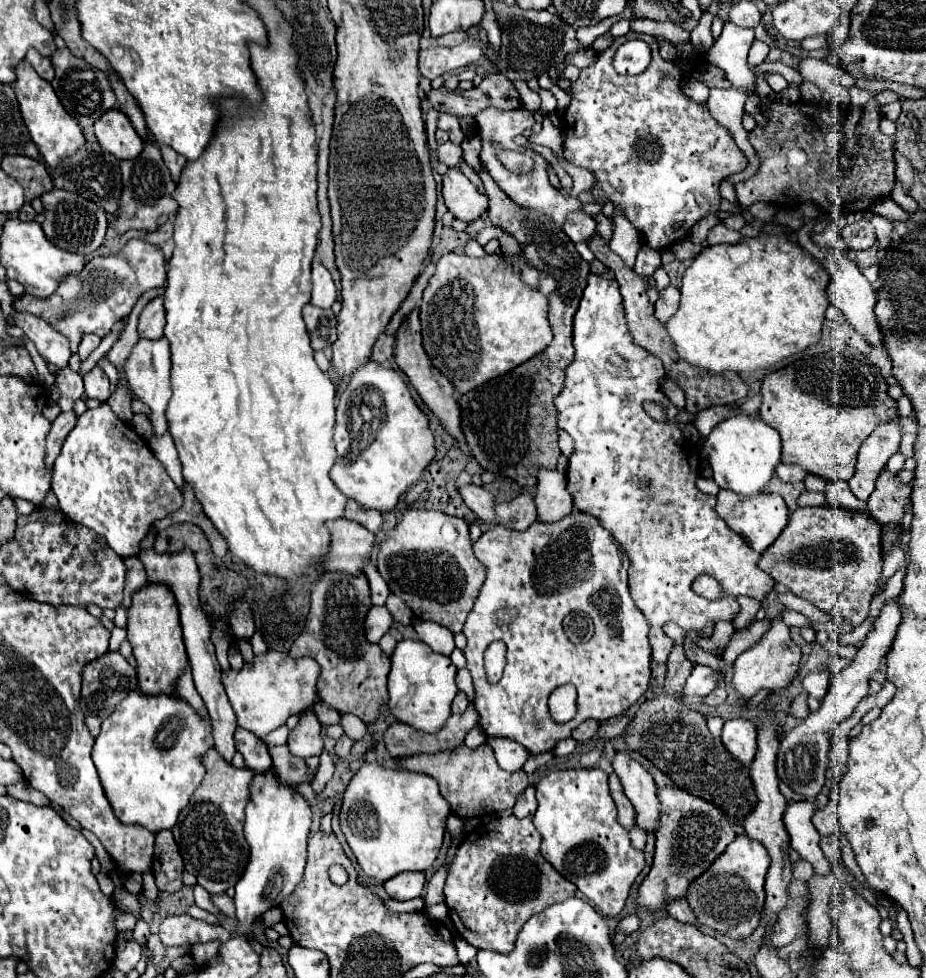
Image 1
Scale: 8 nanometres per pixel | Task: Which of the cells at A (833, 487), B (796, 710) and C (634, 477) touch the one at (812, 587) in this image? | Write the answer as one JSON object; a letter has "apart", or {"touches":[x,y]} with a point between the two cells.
{"A":{"touches":[854,509]},"B":"apart","C":{"touches":[764,570]}}

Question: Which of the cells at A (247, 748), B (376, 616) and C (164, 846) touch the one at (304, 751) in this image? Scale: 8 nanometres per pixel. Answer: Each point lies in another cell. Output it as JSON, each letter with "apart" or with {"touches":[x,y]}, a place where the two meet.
{"A":"apart","B":"apart","C":"apart"}

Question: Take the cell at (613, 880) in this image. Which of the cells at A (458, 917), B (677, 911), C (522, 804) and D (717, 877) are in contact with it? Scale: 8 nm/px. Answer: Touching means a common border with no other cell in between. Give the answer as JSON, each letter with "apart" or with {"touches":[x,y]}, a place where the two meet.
{"A":{"touches":[547,860]},"B":"apart","C":{"touches":[536,800]},"D":"apart"}

